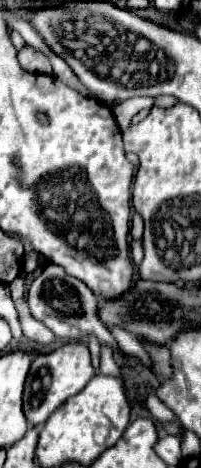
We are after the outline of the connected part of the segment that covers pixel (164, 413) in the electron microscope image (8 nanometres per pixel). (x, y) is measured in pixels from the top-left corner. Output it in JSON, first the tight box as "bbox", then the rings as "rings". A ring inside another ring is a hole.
{"bbox":[147,394,177,422],"rings":[[[149,394],[147,402],[149,402],[149,412],[153,414],[153,418],[157,418],[161,422],[173,422],[173,420],[177,420],[177,416],[173,414],[173,410],[169,410],[155,394]]]}

